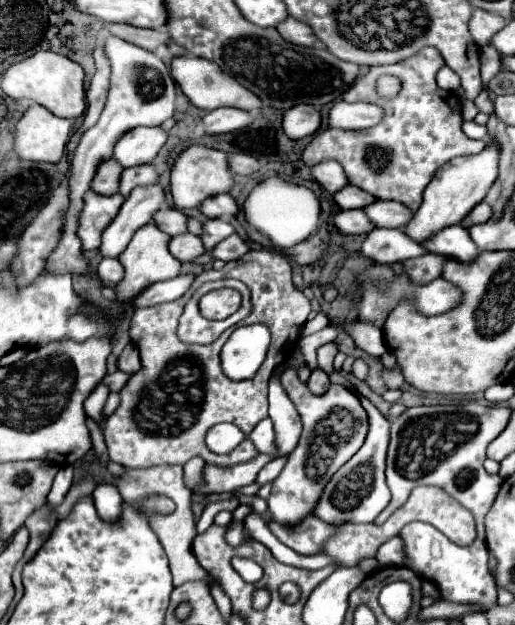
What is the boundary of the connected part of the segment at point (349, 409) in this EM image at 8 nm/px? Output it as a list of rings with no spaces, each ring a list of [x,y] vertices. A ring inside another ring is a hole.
[[[296,351],[288,360],[290,367],[280,377],[280,383],[296,405],[296,411],[300,413],[304,425],[298,447],[290,453],[282,473],[272,481],[272,491],[268,497],[270,517],[284,525],[296,525],[306,515],[312,515],[312,509],[324,485],[362,447],[368,433],[368,415],[360,405],[360,399],[350,389],[336,383],[332,383],[324,395],[310,393],[308,385],[298,379],[296,371],[296,367],[304,363],[303,355]]]

